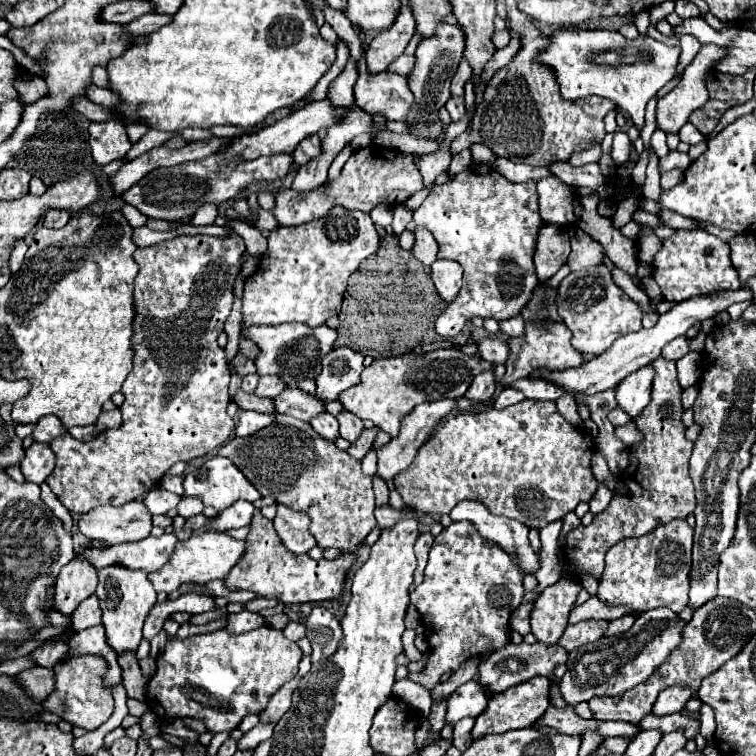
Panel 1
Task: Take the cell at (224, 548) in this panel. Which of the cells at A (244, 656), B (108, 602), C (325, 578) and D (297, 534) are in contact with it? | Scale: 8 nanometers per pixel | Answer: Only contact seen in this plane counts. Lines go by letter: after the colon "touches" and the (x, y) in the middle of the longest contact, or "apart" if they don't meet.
A: apart
B: touches (151, 583)
C: touches (237, 561)
D: apart

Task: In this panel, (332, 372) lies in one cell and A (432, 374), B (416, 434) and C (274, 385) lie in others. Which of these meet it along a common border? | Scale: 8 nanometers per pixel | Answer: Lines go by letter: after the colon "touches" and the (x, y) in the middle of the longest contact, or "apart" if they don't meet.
A: touches (352, 386)
B: apart
C: apart

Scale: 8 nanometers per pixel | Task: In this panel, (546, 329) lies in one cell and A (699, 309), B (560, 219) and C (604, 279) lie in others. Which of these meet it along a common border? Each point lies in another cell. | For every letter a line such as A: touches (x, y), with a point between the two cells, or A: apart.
A: touches (555, 369)
B: apart
C: touches (571, 337)

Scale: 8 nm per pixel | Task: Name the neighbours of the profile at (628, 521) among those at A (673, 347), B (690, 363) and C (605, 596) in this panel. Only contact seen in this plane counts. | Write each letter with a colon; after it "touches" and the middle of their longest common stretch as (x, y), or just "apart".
A: touches (666, 358)
B: touches (676, 376)
C: touches (633, 537)

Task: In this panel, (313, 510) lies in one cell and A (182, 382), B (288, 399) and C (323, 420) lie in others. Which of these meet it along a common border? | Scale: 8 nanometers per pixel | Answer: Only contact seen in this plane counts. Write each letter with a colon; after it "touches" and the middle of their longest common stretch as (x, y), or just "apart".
A: touches (226, 442)
B: touches (294, 417)
C: touches (320, 434)

